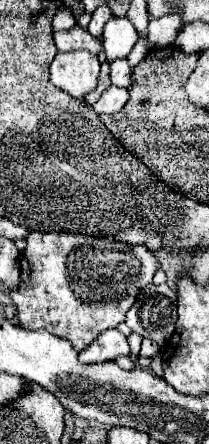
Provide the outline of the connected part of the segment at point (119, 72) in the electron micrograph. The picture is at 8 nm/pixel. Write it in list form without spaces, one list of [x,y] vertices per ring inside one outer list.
[[[126,58],[114,60],[110,64],[110,80],[112,80],[112,84],[124,86],[124,88],[128,88],[132,84],[132,68]]]

